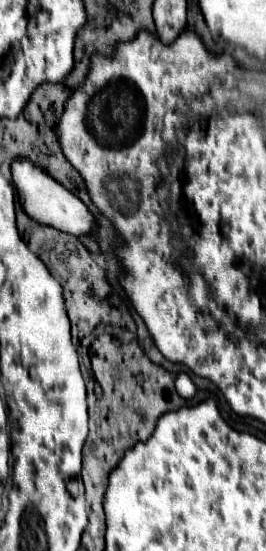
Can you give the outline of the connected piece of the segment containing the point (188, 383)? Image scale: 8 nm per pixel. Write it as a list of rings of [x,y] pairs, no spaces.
[[[178,373],[176,375],[176,391],[180,393],[180,397],[184,399],[192,399],[196,393],[196,385],[192,383],[192,379],[188,377],[188,373]]]

